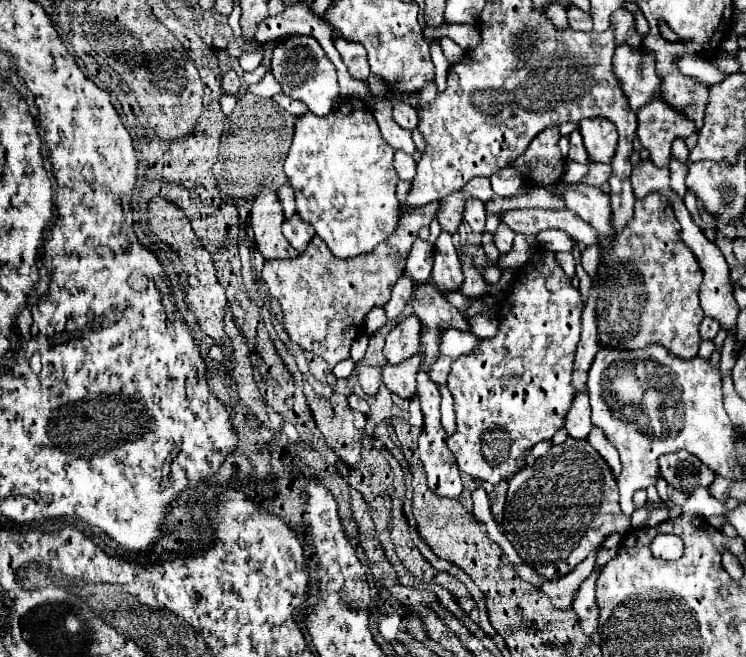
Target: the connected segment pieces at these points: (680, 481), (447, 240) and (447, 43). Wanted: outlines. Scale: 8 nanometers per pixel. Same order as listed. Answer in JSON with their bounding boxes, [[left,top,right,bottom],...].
[[658,451,716,495],[432,231,462,293],[440,37,464,65]]

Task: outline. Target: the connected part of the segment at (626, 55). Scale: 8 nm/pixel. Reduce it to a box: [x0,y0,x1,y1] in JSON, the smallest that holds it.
[612,43,660,111]

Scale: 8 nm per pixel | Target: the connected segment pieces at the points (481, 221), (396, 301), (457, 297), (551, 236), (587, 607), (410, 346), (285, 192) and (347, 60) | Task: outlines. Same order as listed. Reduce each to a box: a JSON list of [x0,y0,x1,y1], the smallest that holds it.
[[464,199,486,233],[384,277,412,319],[444,292,469,313],[538,229,574,253],[572,567,600,635],[384,313,420,363],[278,185,294,217],[334,35,370,81]]

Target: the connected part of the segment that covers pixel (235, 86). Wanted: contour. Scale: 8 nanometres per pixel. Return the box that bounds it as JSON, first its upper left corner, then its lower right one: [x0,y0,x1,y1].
[222,71,240,93]

